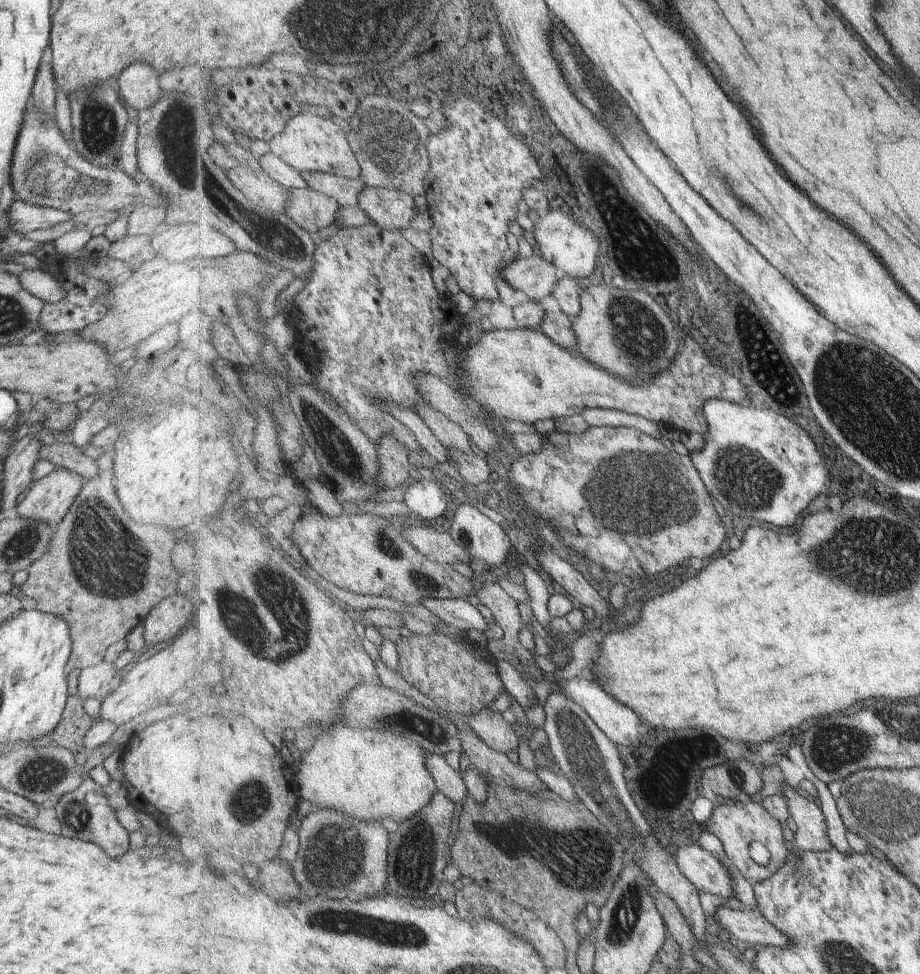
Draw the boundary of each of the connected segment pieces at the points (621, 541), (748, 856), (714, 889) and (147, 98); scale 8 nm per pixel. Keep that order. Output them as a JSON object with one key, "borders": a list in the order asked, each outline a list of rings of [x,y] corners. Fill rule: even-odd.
{"borders":[[[[590,427],[584,434],[570,434],[570,432],[555,432],[547,436],[547,442],[544,444],[544,448],[540,452],[533,454],[522,455],[517,461],[509,465],[509,475],[511,482],[514,482],[520,490],[522,490],[522,498],[526,500],[526,504],[540,516],[544,516],[550,524],[554,524],[554,528],[558,530],[560,538],[564,540],[576,553],[584,555],[588,560],[592,560],[597,564],[598,570],[606,572],[608,576],[618,572],[616,576],[626,576],[631,578],[631,575],[622,575],[622,572],[626,570],[626,564],[628,564],[628,556],[632,554],[632,548],[630,544],[636,544],[636,556],[638,560],[642,562],[646,574],[648,570],[650,572],[666,572],[668,568],[674,568],[674,566],[680,566],[684,564],[686,560],[692,560],[692,558],[703,559],[716,554],[718,550],[726,549],[726,525],[724,518],[720,518],[718,510],[716,510],[716,504],[712,500],[712,494],[700,474],[700,470],[696,468],[693,458],[678,456],[676,450],[668,450],[668,446],[664,446],[664,442],[661,442],[660,438],[652,438],[652,434],[644,434],[644,430],[636,430],[636,428],[625,427]],[[638,534],[648,534],[648,546],[638,546]]],[[[748,795],[738,799],[730,799],[729,802],[718,806],[713,817],[706,823],[706,830],[721,840],[726,856],[738,866],[744,876],[753,884],[767,881],[783,869],[783,867],[767,868],[762,866],[762,864],[758,864],[754,860],[754,856],[752,856],[752,844],[754,842],[766,844],[772,850],[774,860],[780,860],[782,864],[786,864],[784,862],[787,862],[789,857],[788,850],[786,850],[786,836],[784,836],[782,823],[773,814],[770,814],[763,802],[758,802]]],[[[683,845],[676,852],[676,868],[701,890],[702,893],[730,898],[734,892],[732,876],[718,856],[704,847]]],[[[135,63],[120,72],[115,86],[120,96],[134,110],[150,109],[158,102],[158,80],[162,77],[147,65]]]]}

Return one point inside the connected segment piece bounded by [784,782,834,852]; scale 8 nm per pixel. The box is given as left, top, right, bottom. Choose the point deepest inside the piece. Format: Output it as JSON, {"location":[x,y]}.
{"location":[808,814]}

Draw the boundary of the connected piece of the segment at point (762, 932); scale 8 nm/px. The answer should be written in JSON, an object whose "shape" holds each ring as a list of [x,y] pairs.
{"shape":[[[720,907],[714,919],[724,935],[743,946],[762,944],[766,947],[785,947],[791,941],[778,930],[758,908],[735,910]]]}

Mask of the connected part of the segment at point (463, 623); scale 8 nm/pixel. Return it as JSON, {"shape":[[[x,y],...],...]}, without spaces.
{"shape":[[[464,598],[424,600],[423,606],[445,623],[459,627],[462,631],[488,630],[488,622],[482,612]]]}

